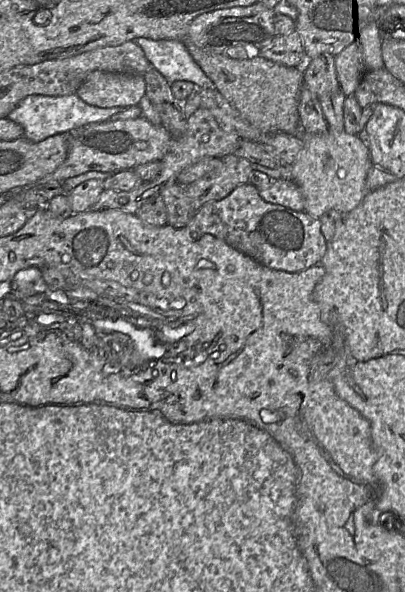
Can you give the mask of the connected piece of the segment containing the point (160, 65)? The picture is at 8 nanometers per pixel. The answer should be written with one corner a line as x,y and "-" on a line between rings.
137,38
132,41
140,46
151,65
170,85
175,81
189,81
195,85
196,90
213,87
211,80
198,66
192,62
181,42
168,39
154,41
147,38

